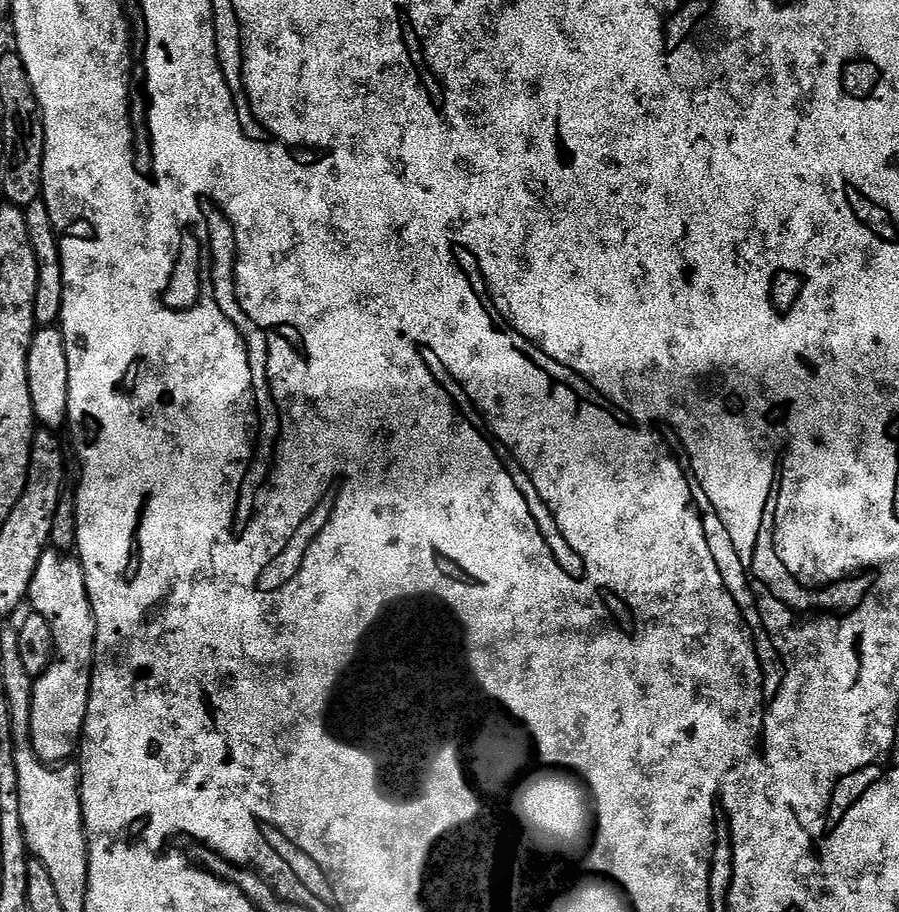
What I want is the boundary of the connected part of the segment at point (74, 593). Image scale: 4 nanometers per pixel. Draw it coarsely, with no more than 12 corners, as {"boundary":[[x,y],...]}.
{"boundary":[[45,551],[28,587],[52,627],[35,677],[34,754],[77,751],[96,623],[75,555]]}

